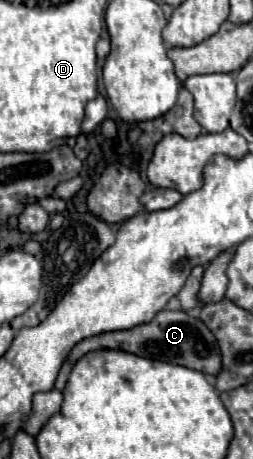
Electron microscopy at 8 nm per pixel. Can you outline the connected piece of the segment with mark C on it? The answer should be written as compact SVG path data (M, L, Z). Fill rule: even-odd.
M161 310L155 320L141 324L139 328L131 328L127 332L105 332L103 336L91 336L83 342L79 342L71 354L69 354L69 362L75 364L81 356L85 356L91 350L123 350L123 352L131 352L137 356L145 356L145 358L153 358L153 360L163 360L163 362L171 362L171 364L179 364L185 368L193 368L199 370L203 374L217 374L221 368L221 358L219 358L219 350L217 350L217 342L211 334L211 330L199 320L189 316L187 312L179 310L179 312L171 312L171 310Z

